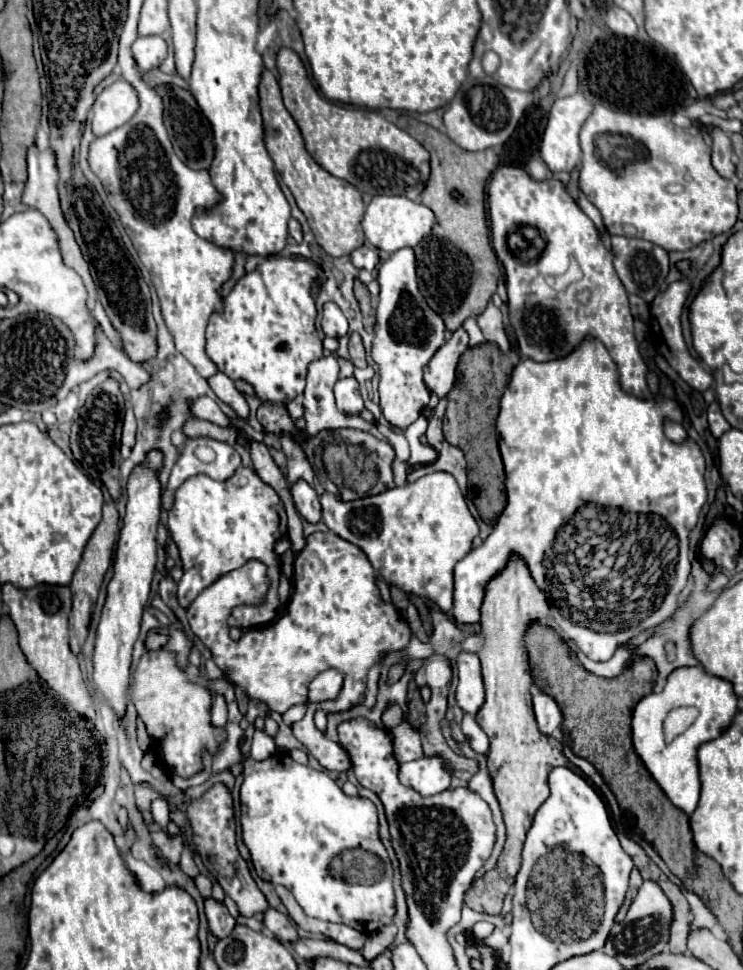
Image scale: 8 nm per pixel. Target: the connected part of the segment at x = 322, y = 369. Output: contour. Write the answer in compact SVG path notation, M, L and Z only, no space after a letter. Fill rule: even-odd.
M327 355L309 365L303 401L303 417L307 423L303 441L313 439L323 429L337 429L337 427L369 429L369 423L363 419L353 421L347 415L339 415L339 409L335 407L333 399L333 385L337 379L339 379L337 357Z

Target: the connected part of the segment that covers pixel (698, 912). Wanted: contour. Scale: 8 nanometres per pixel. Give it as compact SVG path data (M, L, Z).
M689 907L693 913L693 927L707 927L709 931L715 931L717 935L721 935L721 925L717 923L715 915L707 909L707 907Z

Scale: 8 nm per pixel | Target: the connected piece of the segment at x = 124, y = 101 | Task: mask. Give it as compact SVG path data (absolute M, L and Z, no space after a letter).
M115 81L93 103L93 135L101 137L127 123L139 109L137 91L127 81Z

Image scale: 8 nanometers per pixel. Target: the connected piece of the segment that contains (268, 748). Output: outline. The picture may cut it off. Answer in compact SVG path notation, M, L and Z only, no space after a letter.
M255 731L249 757L255 759L255 761L263 761L263 759L267 759L267 757L271 757L275 753L277 753L277 747L275 747L273 739L265 731Z

